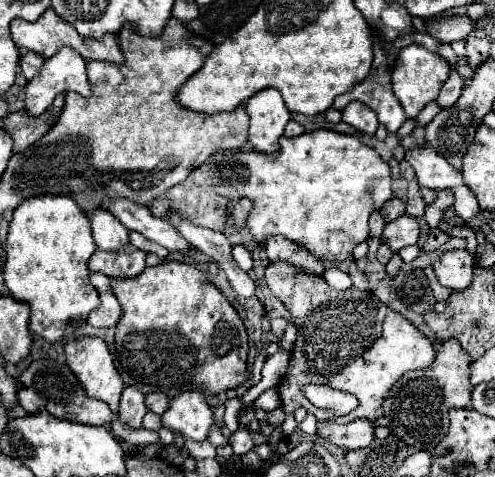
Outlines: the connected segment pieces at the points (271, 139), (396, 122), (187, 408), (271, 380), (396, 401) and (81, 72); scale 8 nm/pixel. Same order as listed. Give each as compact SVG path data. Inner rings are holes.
M265 88L247 100L245 110L251 118L249 144L263 154L273 154L279 150L279 136L291 118L281 92L275 88Z
M417 32L417 34L411 34L411 36L405 36L405 38L399 38L399 40L395 40L395 42L387 41L379 35L376 36L373 43L375 60L373 60L373 70L371 70L371 74L369 74L361 84L357 84L351 92L347 92L347 94L343 94L343 96L337 96L335 102L333 102L333 108L341 112L349 102L359 100L359 102L371 106L371 108L377 112L379 122L385 124L389 132L397 132L397 130L401 128L401 124L407 120L407 116L405 116L399 100L397 100L397 98L393 96L393 92L391 92L391 66L393 66L393 62L395 62L397 52L399 52L403 46L411 44L411 42L417 42L417 44L421 44L421 46L425 46L429 52L435 52L435 54L437 54L439 48L443 46L443 44L441 44L439 40L435 40L433 36L429 36L429 34L419 34L419 32Z
M187 390L171 398L161 422L169 430L181 432L185 438L201 442L213 426L213 410L201 390Z
M279 350L277 354L269 356L265 360L265 366L263 366L263 372L261 372L263 378L261 378L259 384L255 384L247 390L247 394L243 396L243 408L247 408L259 396L259 392L279 384L279 380L283 378L283 372L287 372L289 360L291 360L291 352L287 352L287 350Z
M451 338L445 340L439 350L437 358L431 366L423 370L413 370L401 376L401 380L391 388L391 394L385 400L383 412L391 418L393 432L403 438L405 444L417 448L417 450L435 450L437 444L443 440L449 428L449 410L451 408L465 408L471 400L471 382L469 382L469 370L471 370L471 356L463 352L461 344Z
M63 46L55 56L45 60L41 72L29 80L25 92L25 110L31 116L43 114L59 92L79 92L91 96L91 84L87 78L87 60L73 48Z

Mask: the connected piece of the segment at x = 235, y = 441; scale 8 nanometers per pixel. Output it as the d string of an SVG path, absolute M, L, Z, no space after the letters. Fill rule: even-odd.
M239 428L237 432L233 432L233 434L229 436L229 444L231 444L231 448L233 448L233 452L235 452L237 456L249 452L249 450L253 448L251 432L249 432L247 428Z

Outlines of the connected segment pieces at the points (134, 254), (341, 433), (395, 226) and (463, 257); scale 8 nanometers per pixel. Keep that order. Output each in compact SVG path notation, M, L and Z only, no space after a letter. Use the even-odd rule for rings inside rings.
M131 244L109 252L97 250L89 258L89 270L103 272L109 278L131 278L139 276L145 270L145 258L147 254Z
M321 420L317 422L317 434L333 442L335 446L341 446L345 450L357 450L375 440L375 426L371 420L353 420L349 424Z
M403 214L397 220L385 224L385 230L383 230L381 240L385 244L389 244L393 252L399 252L403 246L417 244L419 232L421 230L419 230L417 218L415 216L409 216L409 214Z
M449 250L439 256L433 268L441 286L447 286L459 292L471 284L473 264L475 264L475 258L469 250Z

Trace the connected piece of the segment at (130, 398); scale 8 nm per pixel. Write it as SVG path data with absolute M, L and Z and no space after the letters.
M127 386L123 396L121 396L121 404L119 404L119 418L123 424L129 424L133 428L141 426L141 418L147 414L147 406L145 406L145 394L135 388L135 386Z

